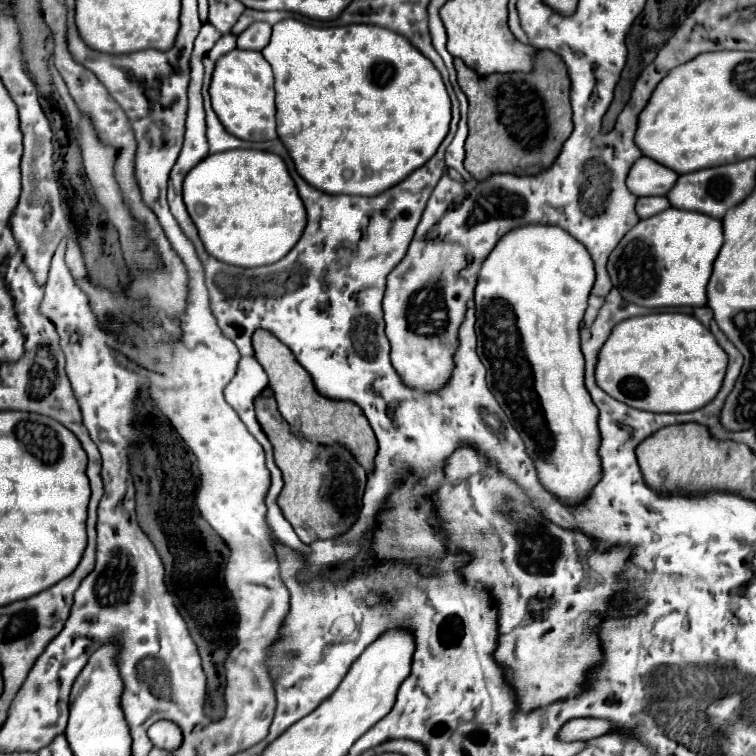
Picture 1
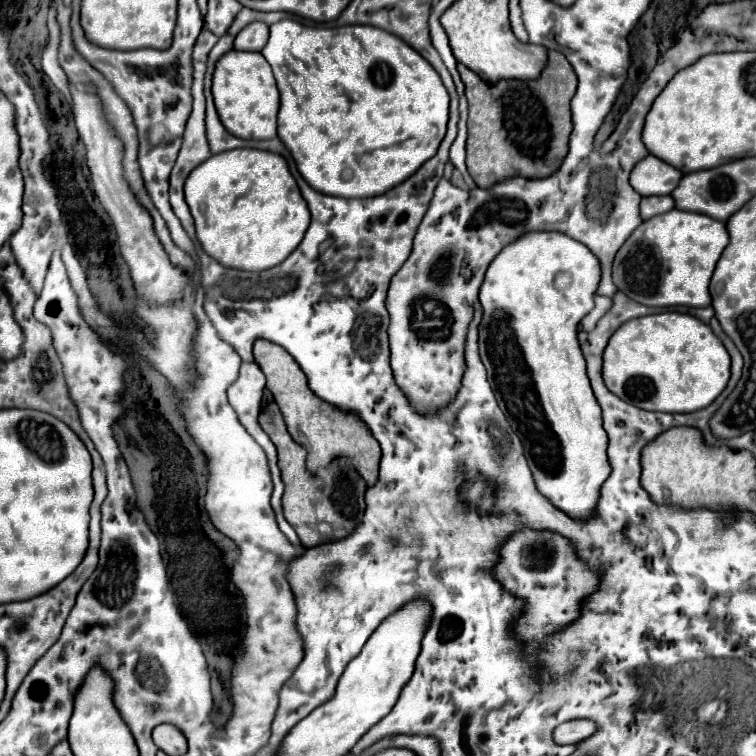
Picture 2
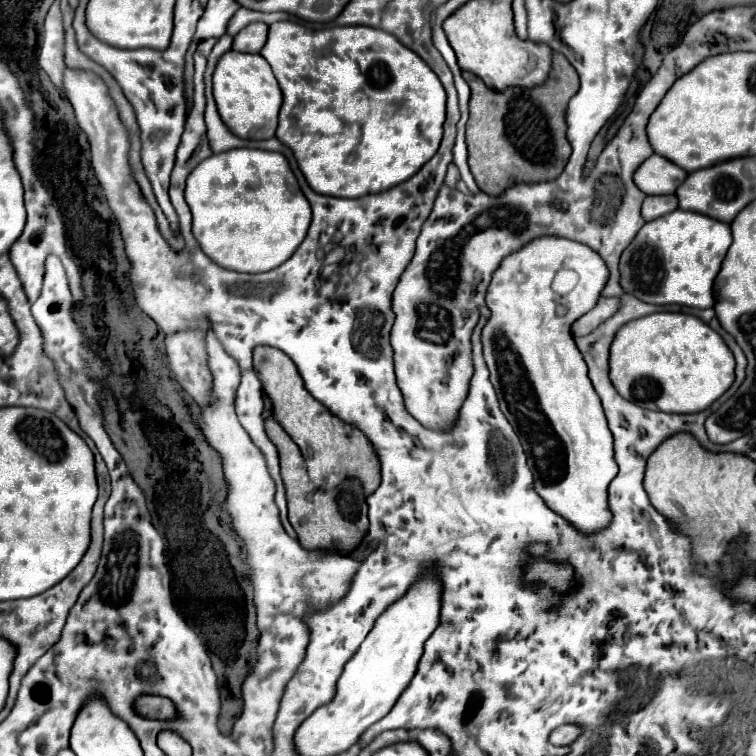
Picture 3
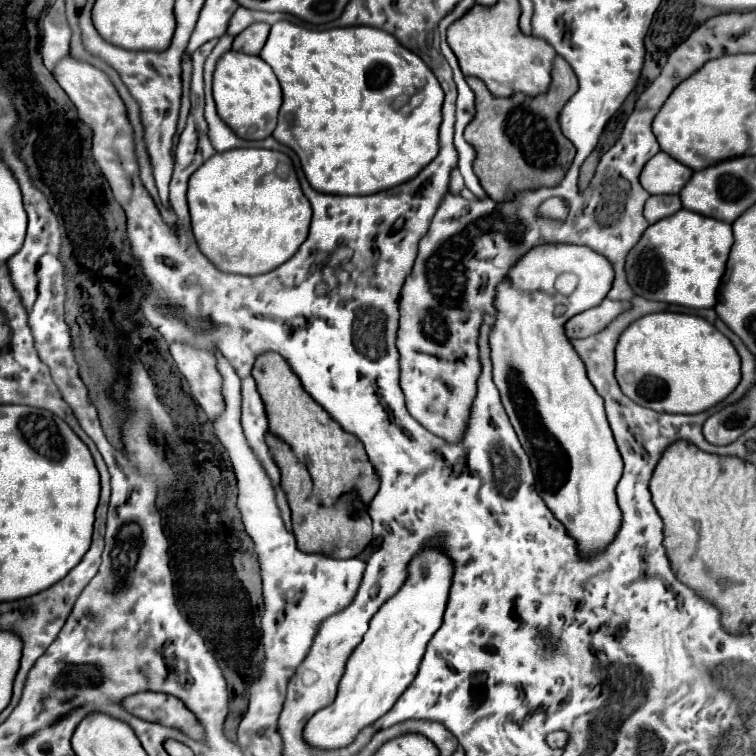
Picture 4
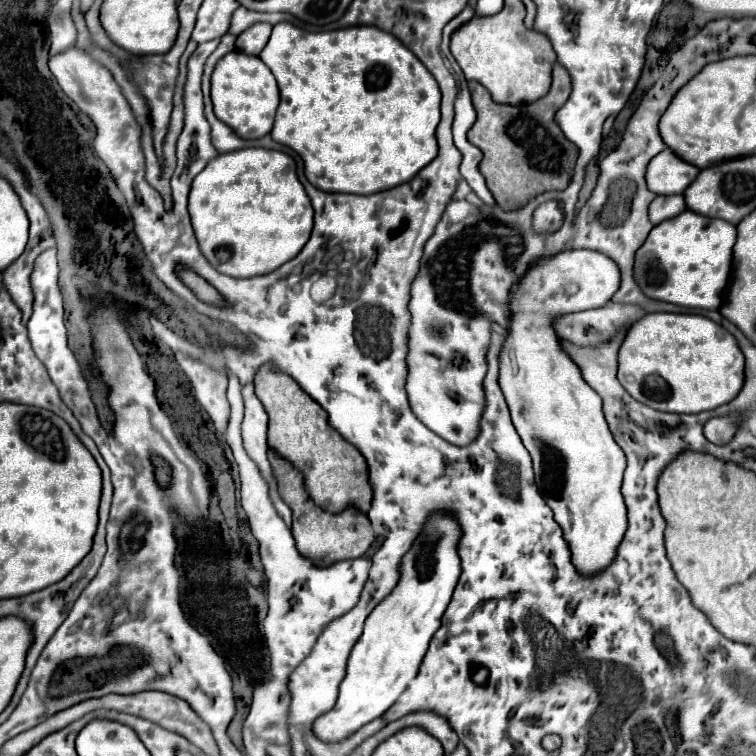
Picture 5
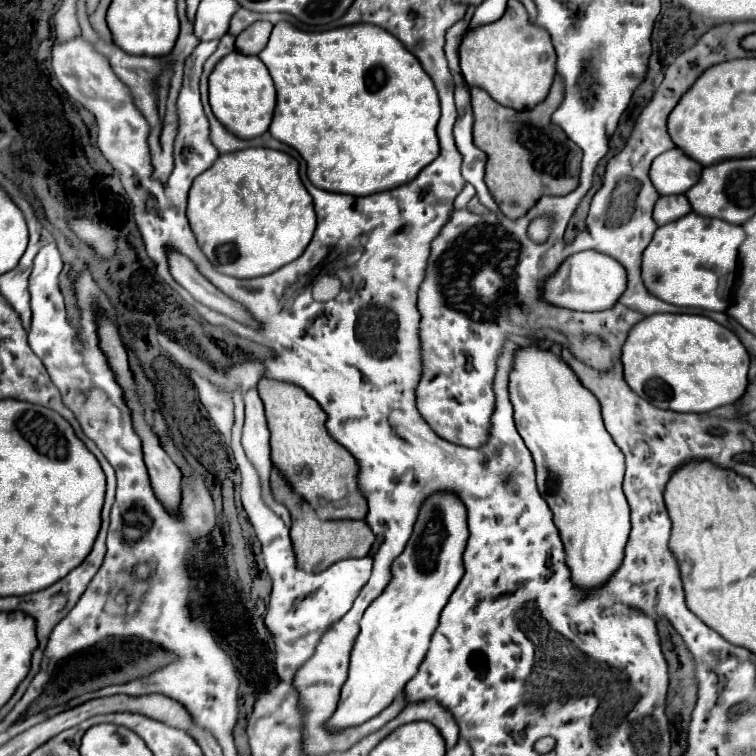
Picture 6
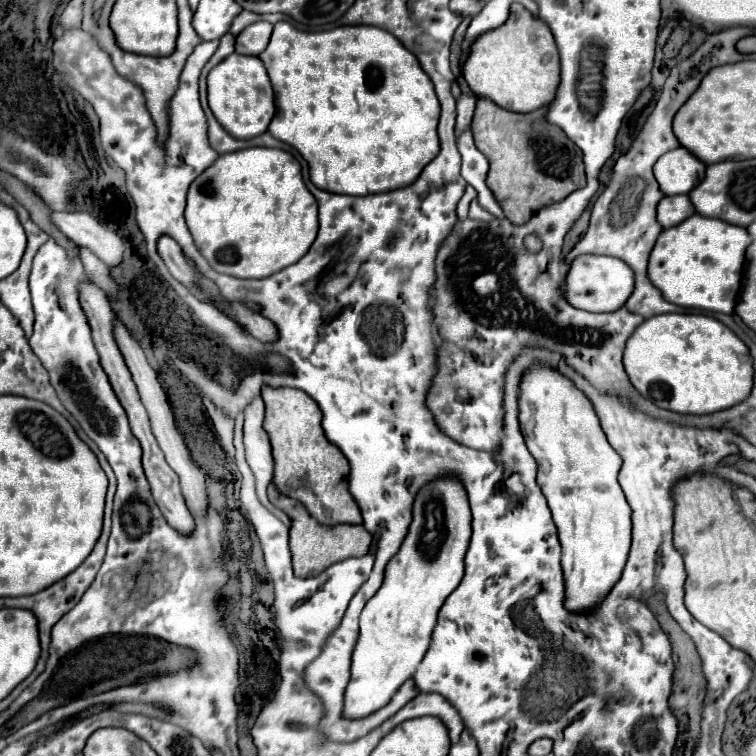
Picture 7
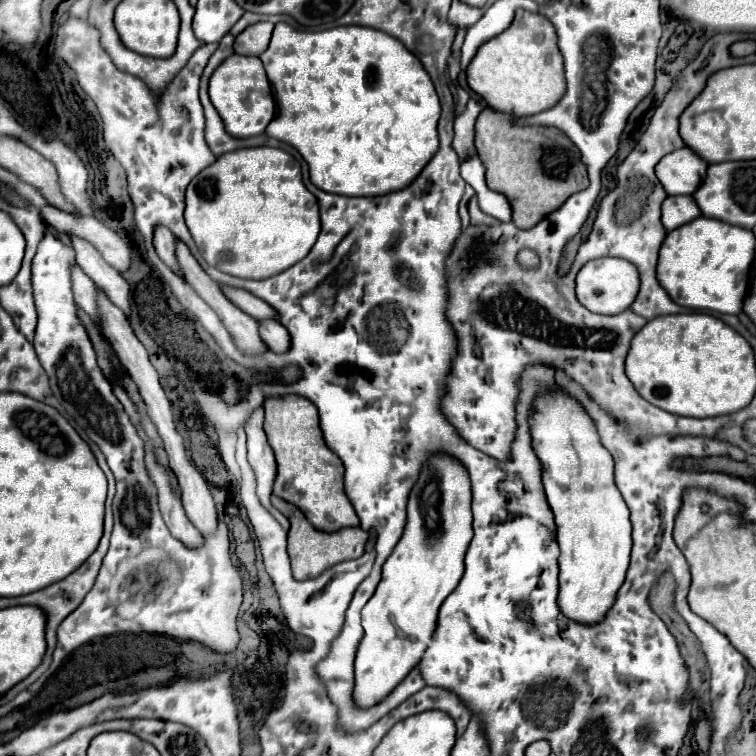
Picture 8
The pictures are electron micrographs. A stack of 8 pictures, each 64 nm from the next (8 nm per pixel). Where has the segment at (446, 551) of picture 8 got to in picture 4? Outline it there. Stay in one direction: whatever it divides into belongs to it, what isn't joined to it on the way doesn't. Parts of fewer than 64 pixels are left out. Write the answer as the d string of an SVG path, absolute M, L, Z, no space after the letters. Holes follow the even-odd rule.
M434 538L412 556L408 564L408 578L400 592L386 600L372 616L370 628L362 642L354 648L346 662L346 672L338 686L334 704L318 710L304 728L304 738L316 748L342 748L348 746L356 734L384 716L398 696L416 678L418 666L426 652L426 644L442 624L442 614L448 602L454 576L450 556L434 544Z

